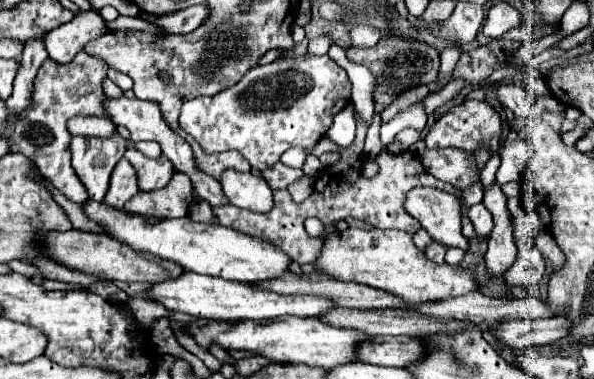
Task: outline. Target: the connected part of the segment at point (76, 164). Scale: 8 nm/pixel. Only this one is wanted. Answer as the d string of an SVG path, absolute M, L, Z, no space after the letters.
M114 135L110 139L102 137L72 137L72 167L80 181L84 183L90 199L102 201L108 193L108 179L122 159L126 149L126 139Z

